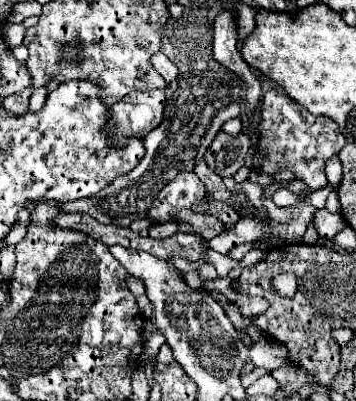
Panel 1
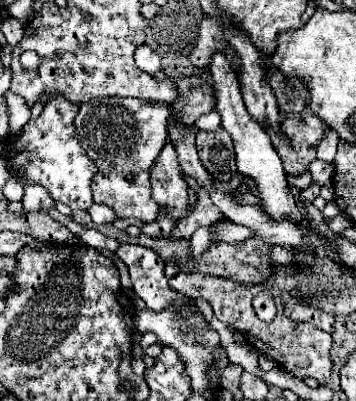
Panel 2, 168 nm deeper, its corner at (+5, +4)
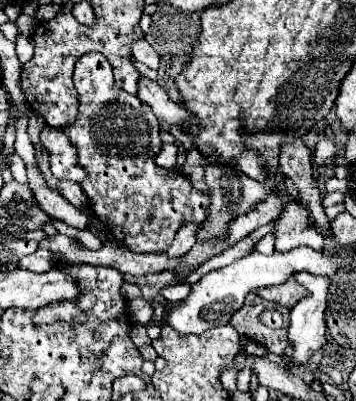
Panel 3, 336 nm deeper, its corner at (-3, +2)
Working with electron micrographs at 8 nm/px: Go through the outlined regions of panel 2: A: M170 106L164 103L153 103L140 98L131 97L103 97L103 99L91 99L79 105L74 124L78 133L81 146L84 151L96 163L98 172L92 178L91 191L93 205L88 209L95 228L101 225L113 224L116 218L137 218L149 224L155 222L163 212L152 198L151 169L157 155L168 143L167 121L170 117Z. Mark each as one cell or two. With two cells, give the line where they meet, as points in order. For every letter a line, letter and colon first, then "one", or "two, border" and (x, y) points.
A: two, border (93, 203), (104, 203), (117, 216)

